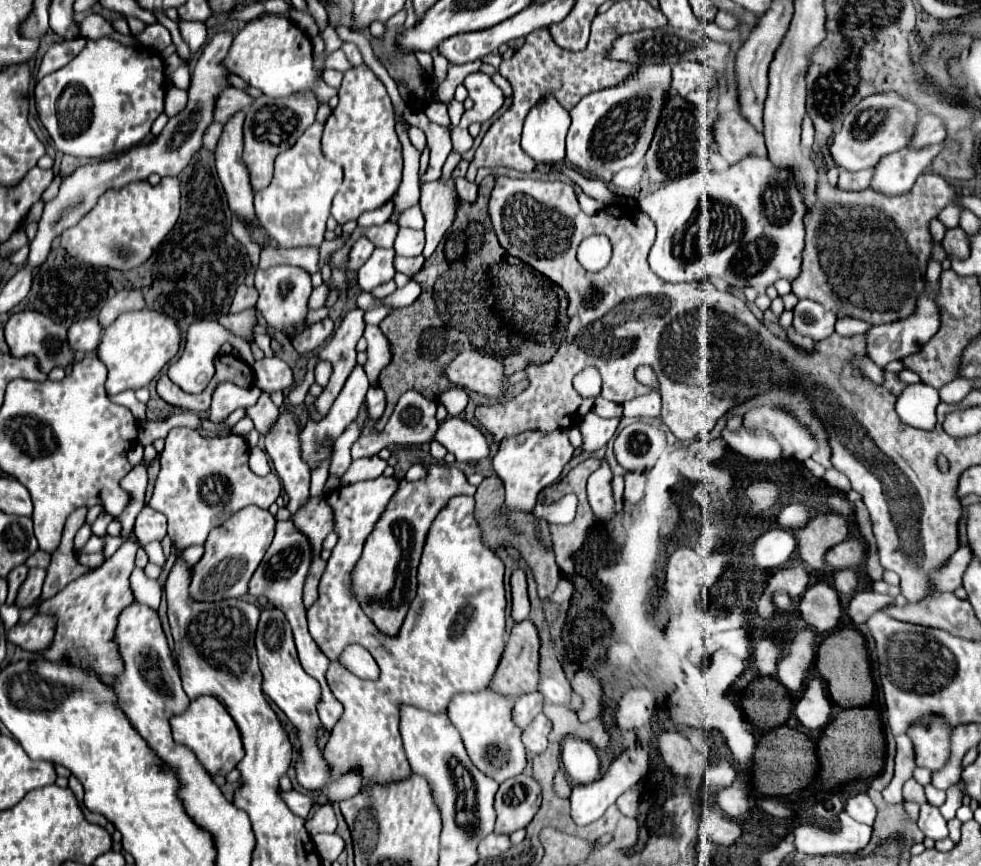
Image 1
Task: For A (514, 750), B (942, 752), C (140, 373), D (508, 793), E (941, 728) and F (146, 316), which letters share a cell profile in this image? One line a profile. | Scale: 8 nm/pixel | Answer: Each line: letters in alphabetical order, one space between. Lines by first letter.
A
B E
C F
D

